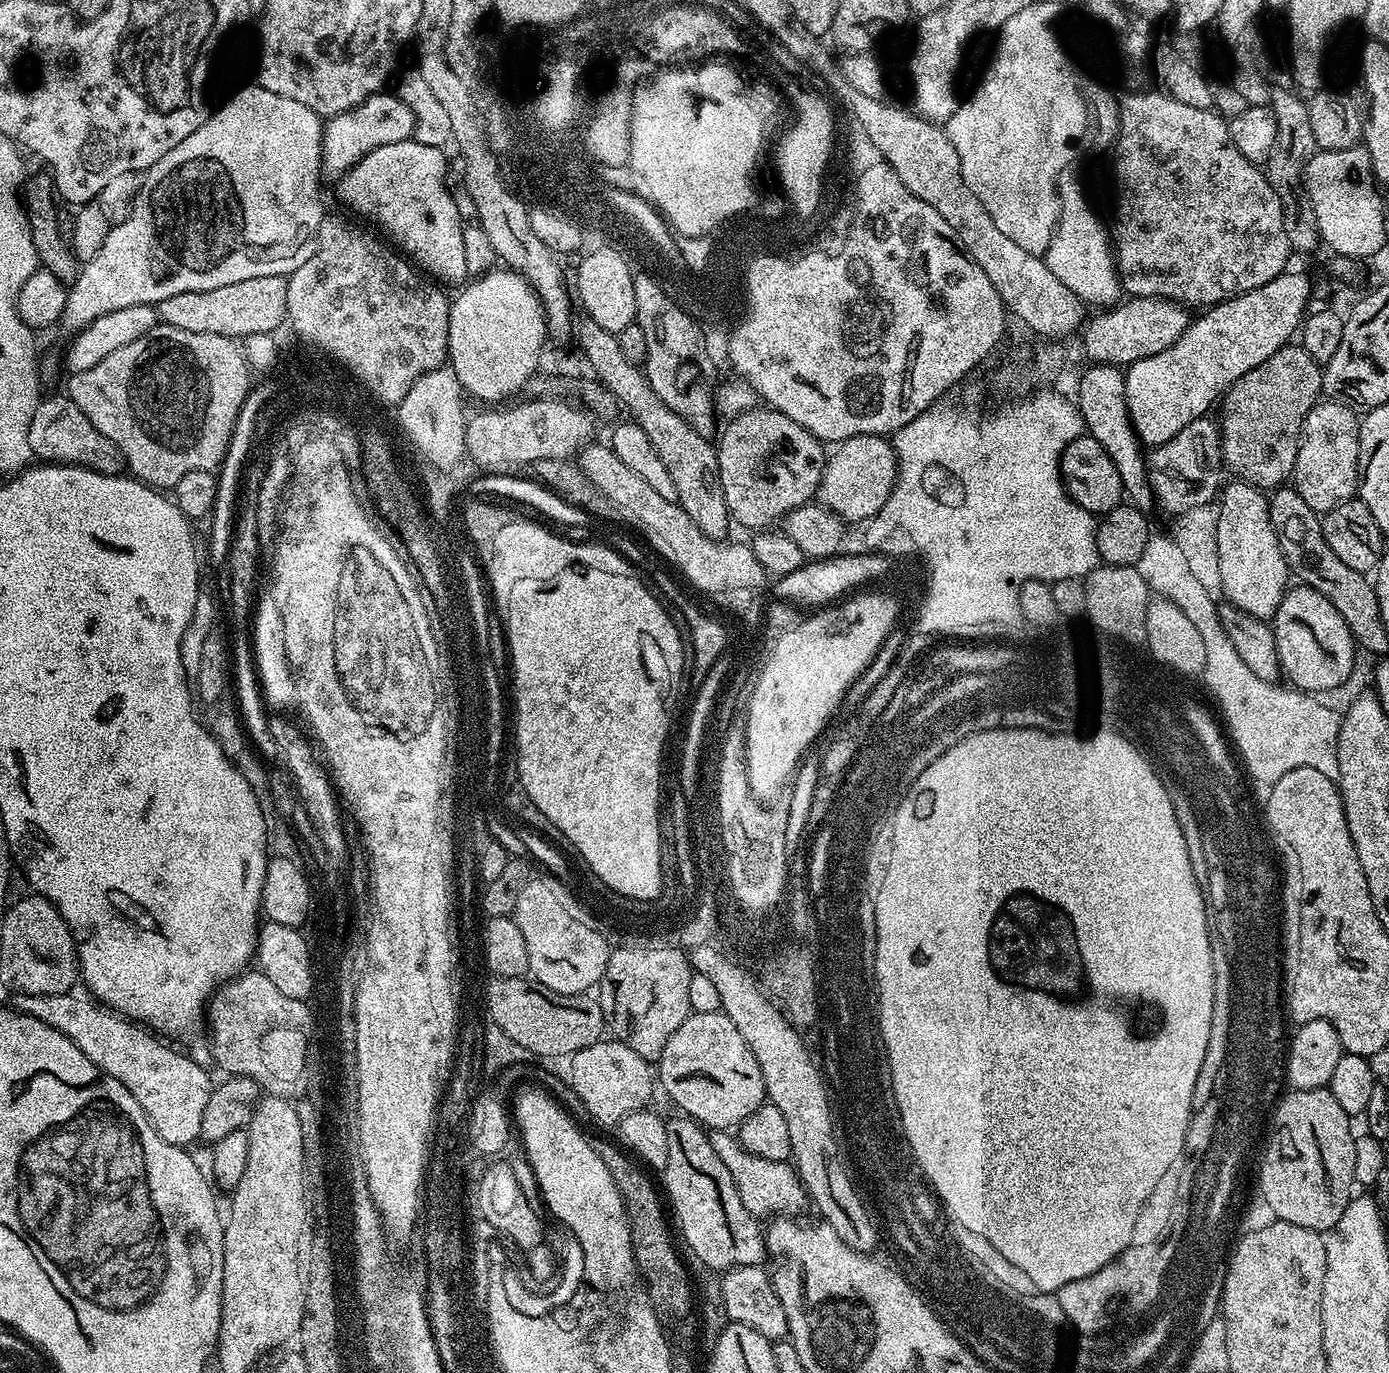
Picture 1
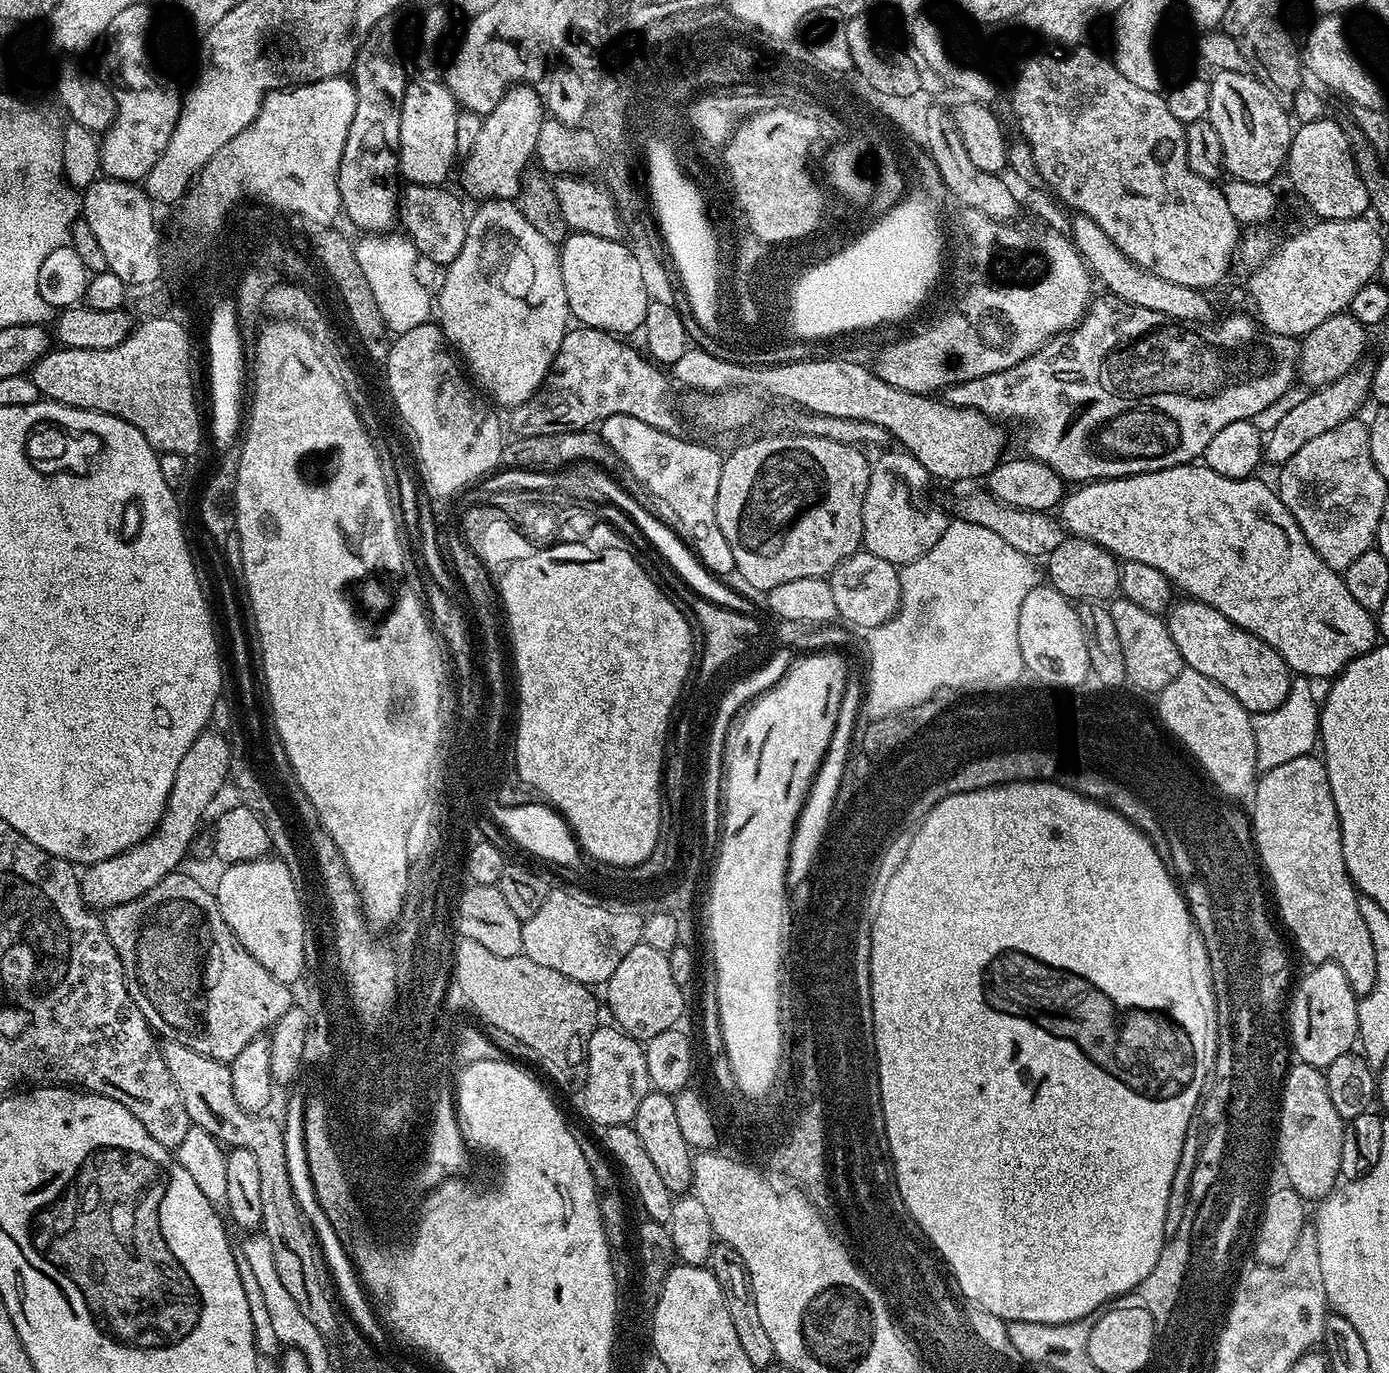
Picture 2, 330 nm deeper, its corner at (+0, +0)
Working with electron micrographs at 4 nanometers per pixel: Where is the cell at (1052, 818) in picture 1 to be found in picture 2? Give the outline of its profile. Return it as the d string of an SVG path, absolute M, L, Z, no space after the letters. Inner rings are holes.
M1051 779L1019 780L1016 783L992 784L988 788L972 789L969 792L950 794L950 798L942 798L940 808L932 812L932 820L924 824L918 846L908 855L908 864L904 864L904 868L896 872L896 880L888 884L888 896L884 896L884 908L880 908L876 948L870 950L870 986L876 988L876 1000L872 1004L873 1032L876 1038L876 1070L880 1081L882 1118L885 1119L886 1138L889 1139L889 1152L902 1202L939 1258L952 1260L952 1268L958 1269L960 1284L964 1283L966 1286L971 1303L1005 1322L1021 1320L1043 1324L1073 1324L1076 1320L1088 1320L1112 1302L1107 1300L1126 1295L1131 1288L1138 1287L1143 1280L1145 1283L1151 1277L1165 1244L1166 1206L1170 1202L1175 1174L1182 1167L1181 1152L1187 1126L1190 1125L1191 1116L1199 1102L1203 1082L1206 1081L1212 1064L1216 1062L1215 1039L1210 1034L1208 972L1202 966L1200 940L1194 938L1192 924L1188 924L1192 918L1188 903L1173 873L1166 870L1165 860L1156 855L1151 841L1135 824L1107 804L1077 792L1075 787L1063 788L1056 783Z

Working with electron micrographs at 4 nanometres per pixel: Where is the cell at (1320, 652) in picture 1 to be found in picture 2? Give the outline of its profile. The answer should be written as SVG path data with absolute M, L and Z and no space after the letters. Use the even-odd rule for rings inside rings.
M1191 598L1173 603L1166 623L1185 665L1218 682L1248 713L1269 712L1286 702L1292 691L1293 673L1278 650L1262 642L1262 638L1242 630L1203 600Z

